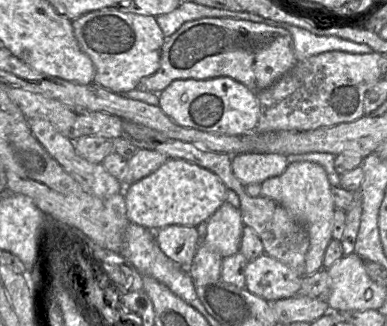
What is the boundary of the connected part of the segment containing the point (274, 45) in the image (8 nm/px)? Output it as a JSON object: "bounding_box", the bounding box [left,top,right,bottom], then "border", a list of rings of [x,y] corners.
{"bounding_box":[138,18,296,94],"border":[[[202,18],[184,23],[174,34],[165,37],[158,70],[142,79],[138,88],[159,94],[175,80],[230,77],[257,92],[272,85],[296,63],[292,36],[284,28],[233,18]]]}

